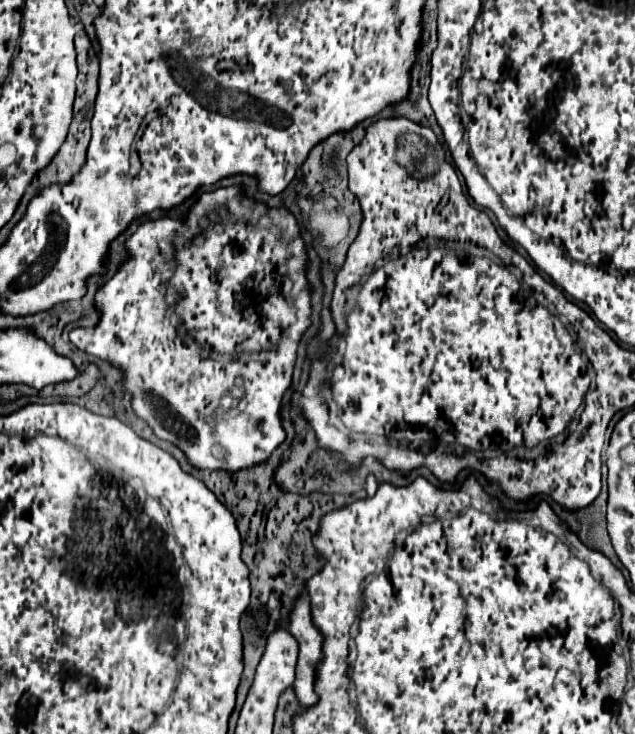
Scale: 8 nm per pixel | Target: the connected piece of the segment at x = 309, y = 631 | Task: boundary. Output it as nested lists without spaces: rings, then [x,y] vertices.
[[[303,592],[299,602],[295,604],[291,612],[291,634],[299,642],[299,662],[297,662],[297,680],[293,684],[295,694],[299,704],[303,706],[313,706],[317,702],[317,696],[313,692],[313,682],[315,682],[315,666],[323,658],[321,652],[321,634],[311,622],[311,612],[309,612],[309,598]]]

